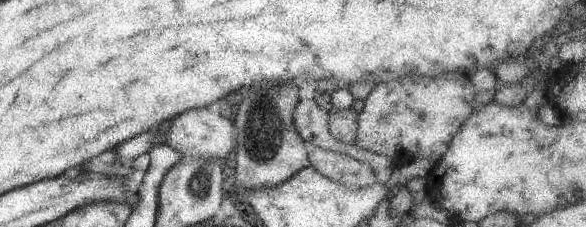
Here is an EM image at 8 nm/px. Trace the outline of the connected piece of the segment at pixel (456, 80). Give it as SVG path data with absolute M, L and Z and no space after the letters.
M456 71L444 72L438 74L434 78L396 78L390 80L386 84L378 84L370 90L363 100L363 106L358 111L358 124L356 125L356 138L354 143L362 150L368 150L372 154L385 154L390 160L398 160L400 158L400 150L415 154L423 154L428 156L431 153L441 157L449 142L456 134L456 130L460 128L462 120L468 118L474 106L474 94L476 94L474 86L468 76L460 74Z

